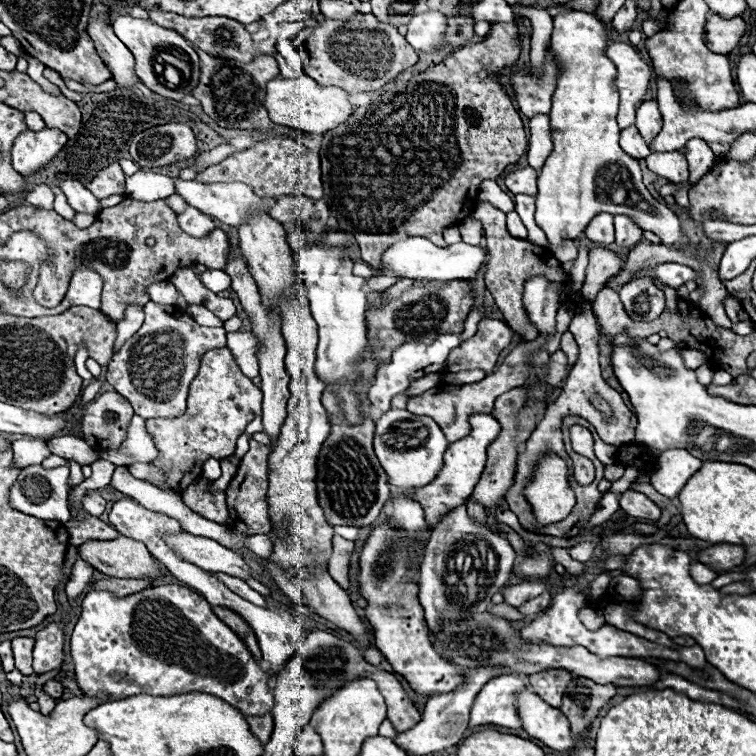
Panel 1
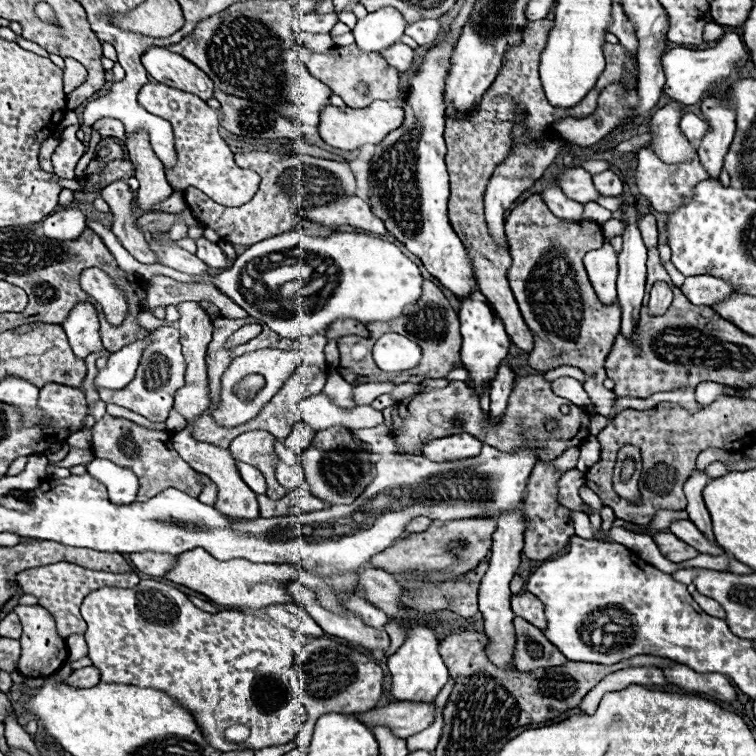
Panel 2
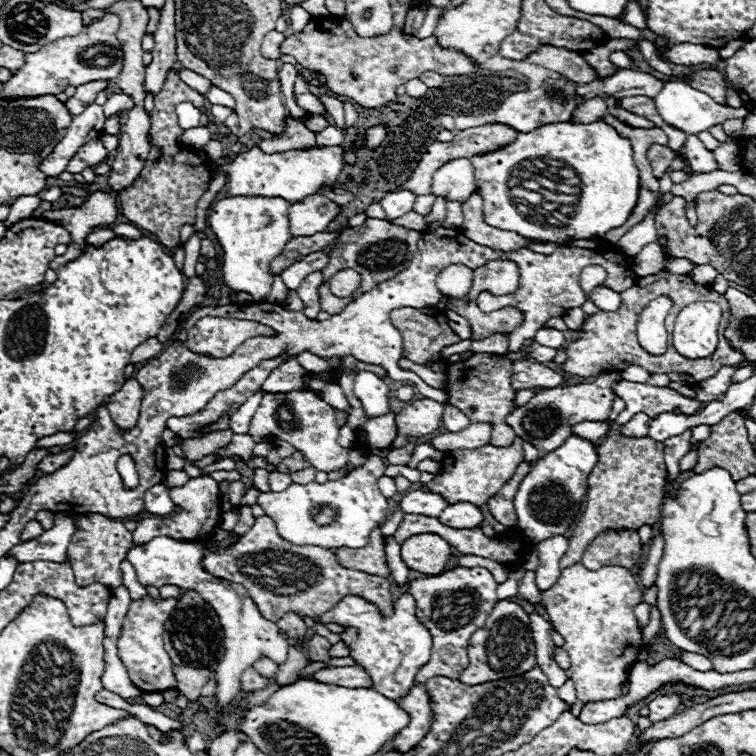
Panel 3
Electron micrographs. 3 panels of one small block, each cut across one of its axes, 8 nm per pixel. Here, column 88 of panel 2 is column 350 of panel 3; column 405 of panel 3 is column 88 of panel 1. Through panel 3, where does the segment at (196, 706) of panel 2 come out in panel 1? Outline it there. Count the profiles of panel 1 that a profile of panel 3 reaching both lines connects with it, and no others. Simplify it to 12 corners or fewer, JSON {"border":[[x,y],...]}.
{"border":[[186,586],[92,590],[72,632],[100,700],[274,708],[268,670]]}

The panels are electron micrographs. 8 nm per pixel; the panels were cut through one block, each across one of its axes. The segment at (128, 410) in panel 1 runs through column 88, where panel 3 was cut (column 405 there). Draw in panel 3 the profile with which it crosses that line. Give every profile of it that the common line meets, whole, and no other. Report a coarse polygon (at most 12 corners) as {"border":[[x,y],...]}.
{"border":[[412,400],[396,412],[396,436],[422,438],[442,425],[444,405]]}

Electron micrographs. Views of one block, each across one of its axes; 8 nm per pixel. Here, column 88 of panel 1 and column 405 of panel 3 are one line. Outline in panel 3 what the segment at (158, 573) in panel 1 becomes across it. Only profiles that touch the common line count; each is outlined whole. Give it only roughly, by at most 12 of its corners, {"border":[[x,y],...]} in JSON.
{"border":[[416,534],[400,556],[410,570],[440,574],[450,544],[438,534]]}

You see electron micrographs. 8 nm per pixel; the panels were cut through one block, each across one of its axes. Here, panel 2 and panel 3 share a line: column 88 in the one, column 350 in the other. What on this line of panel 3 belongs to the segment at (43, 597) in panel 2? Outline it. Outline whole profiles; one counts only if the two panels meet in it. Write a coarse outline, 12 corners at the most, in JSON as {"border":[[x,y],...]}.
{"border":[[268,516],[202,568],[262,616],[322,616],[348,594],[392,614],[386,578],[290,544]]}

